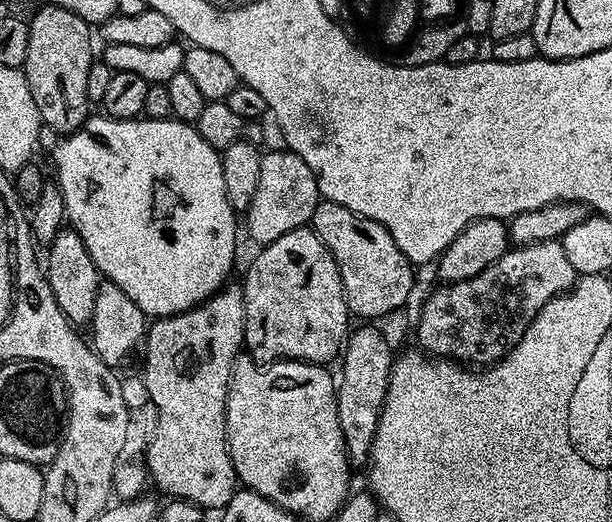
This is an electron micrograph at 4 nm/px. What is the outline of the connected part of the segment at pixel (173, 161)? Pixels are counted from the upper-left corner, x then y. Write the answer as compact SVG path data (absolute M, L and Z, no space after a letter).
M103 113L89 114L88 119L70 135L57 138L56 148L52 151L52 163L56 166L54 182L62 189L64 213L71 230L82 237L82 243L90 253L94 265L100 270L101 276L107 282L118 285L138 309L142 309L145 316L163 317L177 315L189 311L192 307L206 302L210 296L216 294L221 287L229 282L228 274L236 263L236 219L237 212L233 211L230 201L226 197L226 181L222 181L221 152L215 151L196 132L195 126L182 123L175 117L166 119L149 119L137 117L134 119L112 119Z

